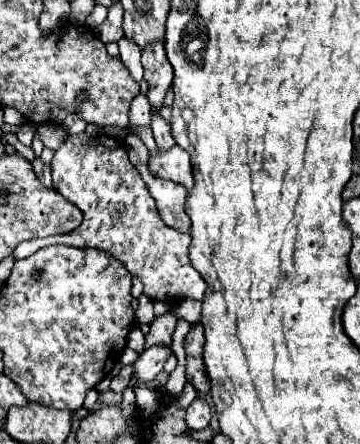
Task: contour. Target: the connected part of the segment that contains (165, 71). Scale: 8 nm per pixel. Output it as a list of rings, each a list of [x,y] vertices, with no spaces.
[[[155,42],[143,50],[141,56],[145,68],[145,82],[149,84],[147,98],[151,102],[151,112],[157,114],[163,106],[163,98],[173,82],[173,68],[165,56],[163,42]]]

